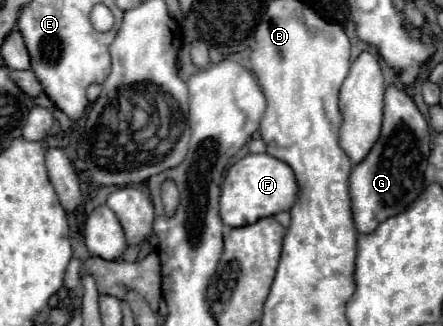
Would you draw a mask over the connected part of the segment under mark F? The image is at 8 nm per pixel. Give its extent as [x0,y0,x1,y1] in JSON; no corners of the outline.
[220,153,296,227]

